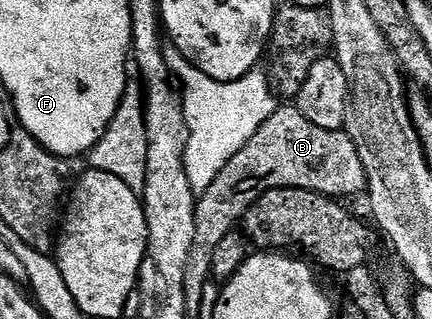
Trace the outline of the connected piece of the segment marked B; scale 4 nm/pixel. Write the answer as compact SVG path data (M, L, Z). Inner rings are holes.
M279 105L211 186L201 191L196 226L199 243L207 248L218 246L224 236L235 233L234 225L245 219L252 204L275 188L304 188L339 200L350 200L353 194L360 193L366 186L368 162L355 135L344 131L320 125L301 105Z

